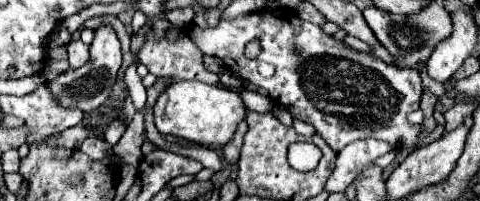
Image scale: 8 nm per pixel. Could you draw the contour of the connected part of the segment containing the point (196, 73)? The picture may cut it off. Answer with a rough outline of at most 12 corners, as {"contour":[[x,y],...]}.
{"contour":[[147,31],[137,57],[167,85],[219,85],[187,35],[169,41]]}

